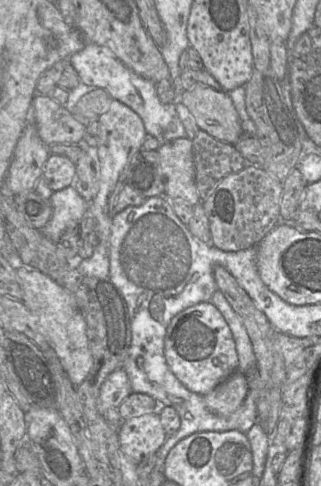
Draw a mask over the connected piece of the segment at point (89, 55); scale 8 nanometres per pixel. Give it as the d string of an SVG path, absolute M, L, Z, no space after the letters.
M88 42L82 50L69 56L68 60L82 83L105 89L112 99L122 102L136 112L142 119L146 132L154 136L160 145L186 137L175 104L162 103L157 95L155 83L136 74L107 47Z

